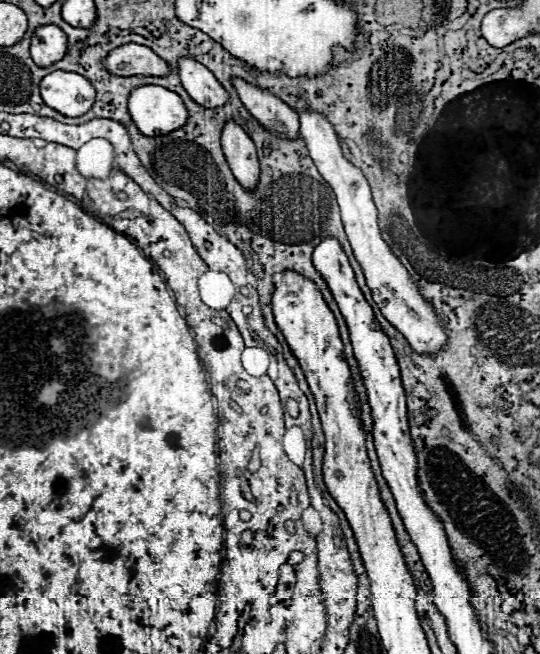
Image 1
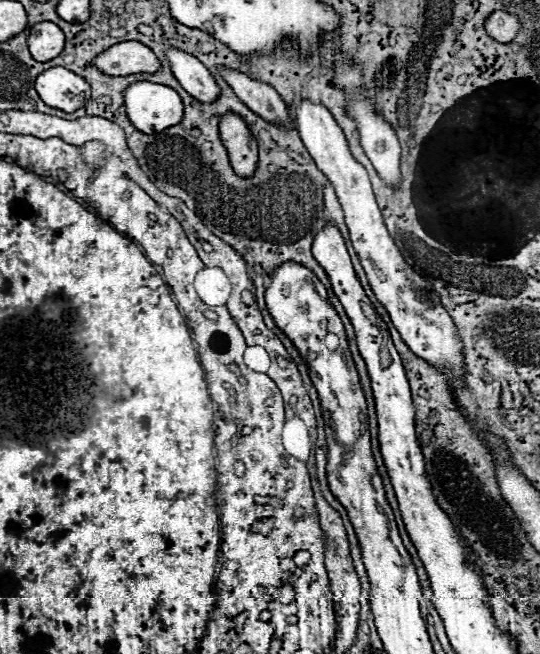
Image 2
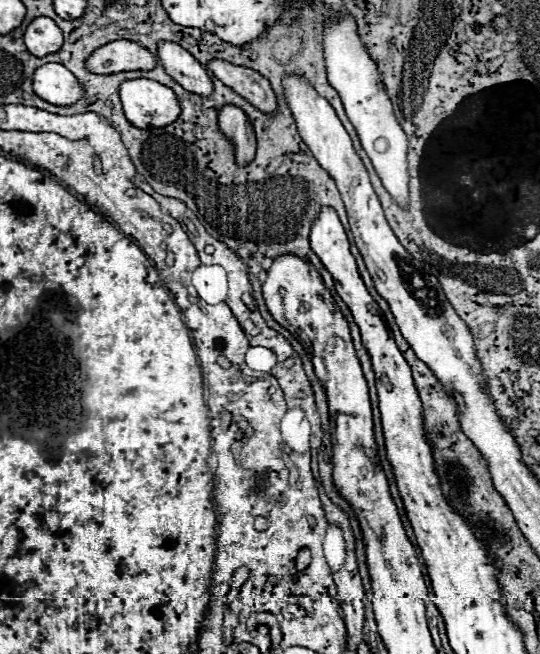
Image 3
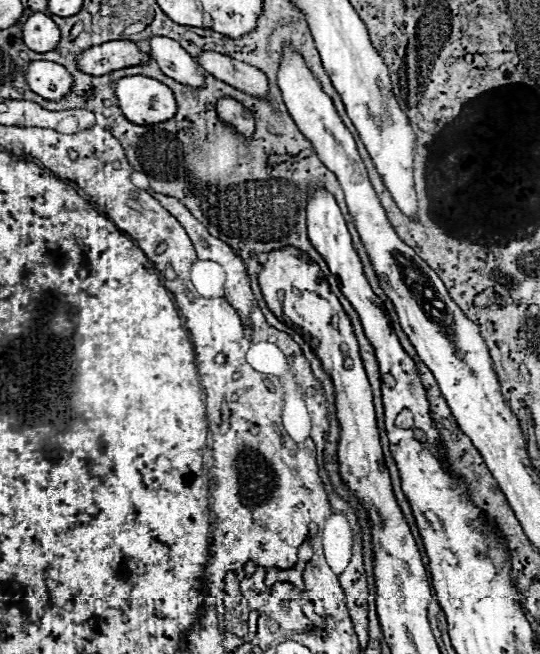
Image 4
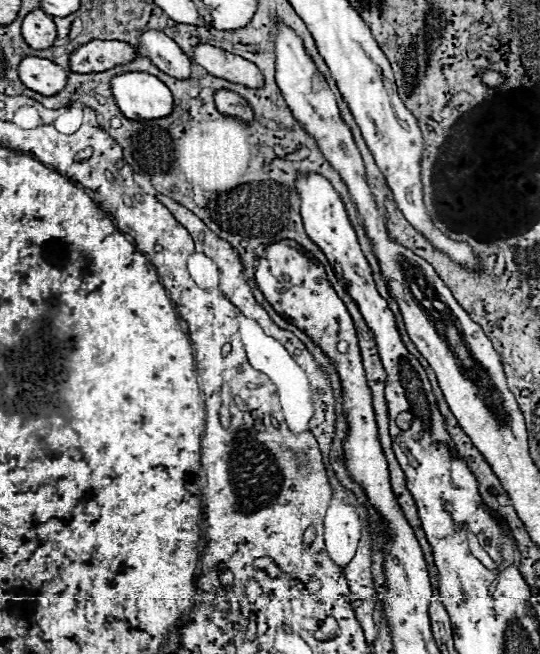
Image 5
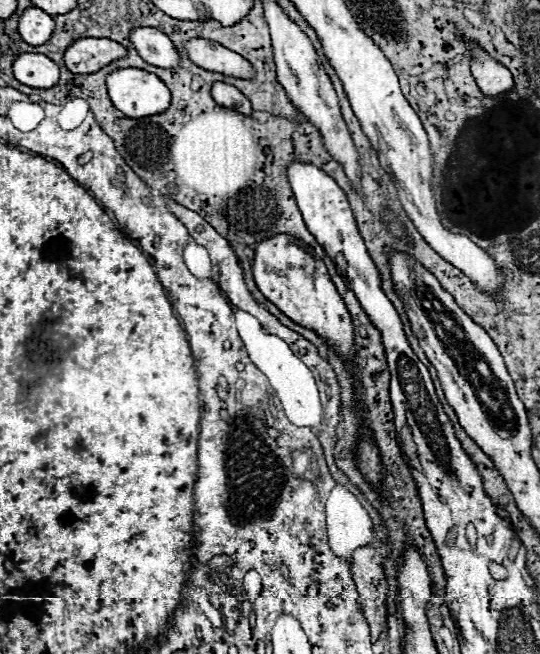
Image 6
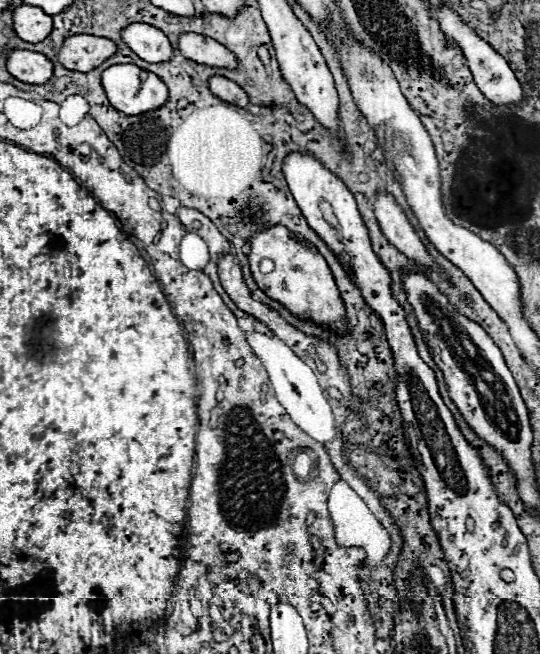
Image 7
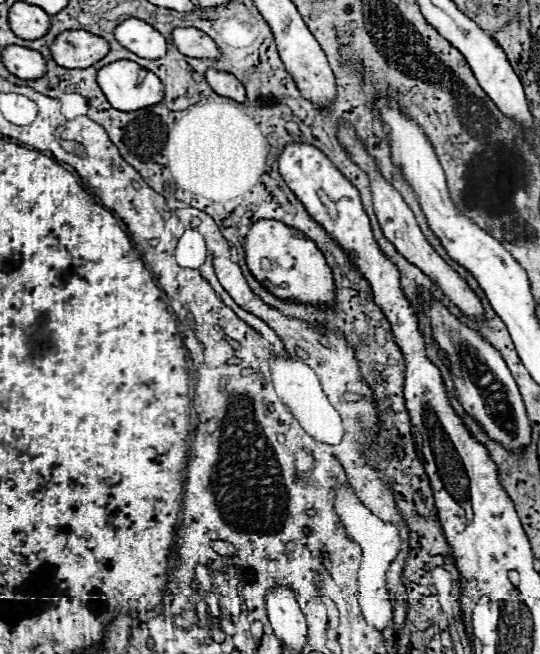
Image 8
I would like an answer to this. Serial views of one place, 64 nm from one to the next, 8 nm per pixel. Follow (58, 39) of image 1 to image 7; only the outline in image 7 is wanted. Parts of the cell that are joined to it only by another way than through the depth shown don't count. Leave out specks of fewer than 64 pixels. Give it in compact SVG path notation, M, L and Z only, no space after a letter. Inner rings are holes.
M22 4L14 8L14 30L26 42L40 42L52 32L52 16L42 8Z

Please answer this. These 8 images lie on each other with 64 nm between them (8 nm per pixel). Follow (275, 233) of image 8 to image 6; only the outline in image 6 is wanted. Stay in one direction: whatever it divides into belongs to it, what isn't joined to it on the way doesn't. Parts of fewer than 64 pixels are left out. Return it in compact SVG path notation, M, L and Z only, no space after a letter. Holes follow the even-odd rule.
M276 234L256 244L254 258L252 258L252 272L260 292L270 302L274 302L288 318L292 318L300 326L314 330L322 340L326 340L326 344L332 350L340 352L350 362L354 360L352 318L334 282L330 280L326 264L320 258L316 260L310 250L306 250L304 246L298 246L296 238L288 234ZM268 264L270 264L270 274L266 272Z

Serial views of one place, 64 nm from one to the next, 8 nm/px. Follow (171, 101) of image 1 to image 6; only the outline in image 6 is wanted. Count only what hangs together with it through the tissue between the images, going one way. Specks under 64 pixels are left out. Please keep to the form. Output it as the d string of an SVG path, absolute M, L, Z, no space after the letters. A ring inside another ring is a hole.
M120 68L106 76L110 100L128 118L160 114L170 104L170 90L152 72L140 68Z

